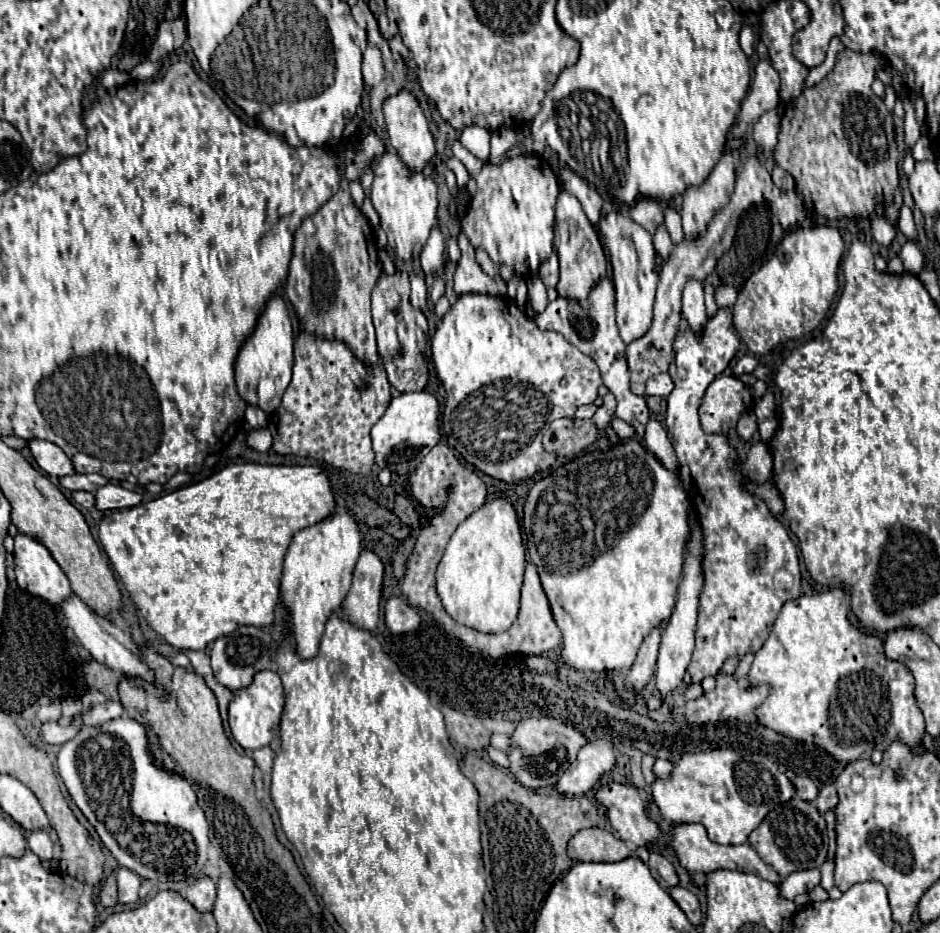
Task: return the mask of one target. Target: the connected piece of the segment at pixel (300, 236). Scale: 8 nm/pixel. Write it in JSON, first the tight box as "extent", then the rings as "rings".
{"extent":[286,178,380,362],"rings":[[[342,178],[340,192],[330,198],[316,214],[302,220],[294,232],[294,250],[286,280],[286,294],[298,318],[310,332],[324,338],[344,340],[358,358],[376,362],[376,336],[370,318],[370,292],[380,276],[374,250],[370,252],[364,236],[368,222],[356,208],[348,180]]]}

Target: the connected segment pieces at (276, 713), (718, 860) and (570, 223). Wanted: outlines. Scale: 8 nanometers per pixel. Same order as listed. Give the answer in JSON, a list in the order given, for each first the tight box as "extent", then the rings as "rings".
[{"extent":[228,670,284,750],"rings":[[[274,670],[256,672],[252,684],[238,690],[228,706],[228,724],[234,740],[244,750],[256,750],[256,748],[268,746],[270,740],[278,734],[282,708],[284,708],[284,690],[282,690],[280,676]]]},{"extent":[672,824,780,884],"rings":[[[680,824],[672,828],[672,848],[680,860],[680,864],[688,872],[704,872],[710,874],[714,870],[740,870],[740,872],[752,872],[758,874],[760,878],[780,884],[780,876],[776,870],[768,868],[760,854],[750,846],[750,844],[740,844],[740,846],[722,846],[716,842],[710,842],[706,836],[706,828],[702,824]]]},{"extent":[554,192,606,300],"rings":[[[560,192],[558,204],[556,204],[556,226],[554,226],[554,248],[560,260],[560,280],[556,286],[558,296],[562,298],[576,298],[584,300],[594,286],[594,282],[606,274],[606,252],[600,242],[598,232],[590,224],[590,220],[584,216],[584,210],[576,196],[568,192]]]}]

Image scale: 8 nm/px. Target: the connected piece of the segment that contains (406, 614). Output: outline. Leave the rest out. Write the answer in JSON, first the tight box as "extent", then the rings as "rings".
{"extent":[384,598,422,634],"rings":[[[390,598],[386,602],[386,610],[384,610],[384,616],[386,616],[386,626],[392,634],[406,634],[406,632],[414,632],[422,618],[418,614],[416,608],[412,608],[406,600],[402,598]]]}

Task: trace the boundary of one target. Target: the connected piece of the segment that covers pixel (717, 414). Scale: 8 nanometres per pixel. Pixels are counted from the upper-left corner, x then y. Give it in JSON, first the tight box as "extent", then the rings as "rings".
{"extent":[700,374,752,434],"rings":[[[722,374],[708,388],[700,404],[700,424],[704,432],[728,434],[736,426],[740,412],[752,408],[750,388],[736,376]]]}

